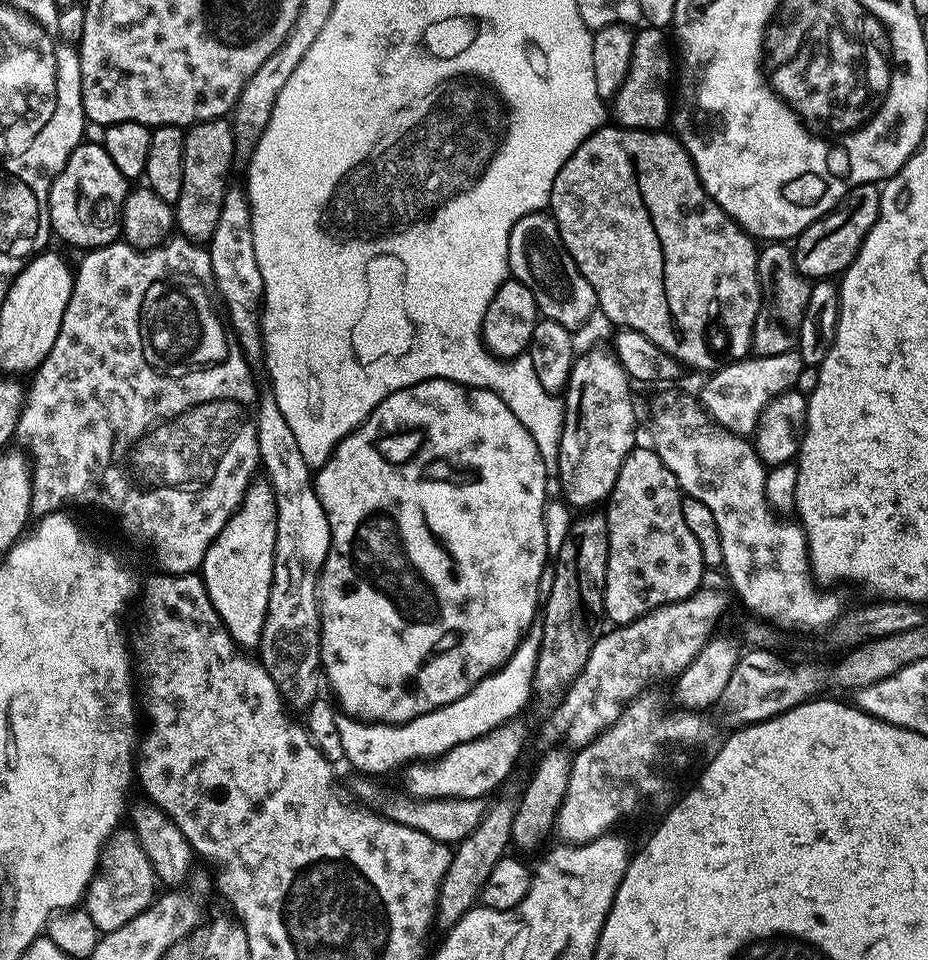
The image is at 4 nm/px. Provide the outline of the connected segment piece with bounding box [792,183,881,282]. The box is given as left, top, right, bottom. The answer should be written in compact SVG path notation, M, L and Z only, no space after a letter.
M879 183L855 185L839 207L806 226L806 230L795 237L792 257L800 275L815 282L839 277L849 268L880 213L880 190Z

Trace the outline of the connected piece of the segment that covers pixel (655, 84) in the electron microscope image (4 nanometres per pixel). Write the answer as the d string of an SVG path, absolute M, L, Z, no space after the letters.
M651 26L641 27L633 35L630 68L610 108L619 127L659 131L667 125L667 120L669 123L672 108L670 100L668 104L666 84L674 76L674 56L670 54L665 35L663 29Z

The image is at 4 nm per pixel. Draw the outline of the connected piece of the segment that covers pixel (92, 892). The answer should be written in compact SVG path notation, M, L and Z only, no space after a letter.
M121 826L108 835L100 849L100 863L88 883L88 890L82 897L82 907L94 918L94 926L101 934L118 930L136 915L151 907L158 896L156 871L150 858L142 850L131 827Z

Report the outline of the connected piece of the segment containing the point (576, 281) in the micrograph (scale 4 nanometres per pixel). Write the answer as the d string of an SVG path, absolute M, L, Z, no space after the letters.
M547 211L531 212L512 224L508 239L508 270L511 279L532 289L539 315L570 330L577 330L597 315L596 295L582 278L574 258L566 250L556 221Z

